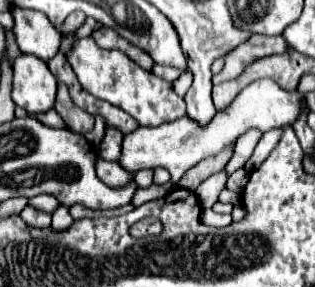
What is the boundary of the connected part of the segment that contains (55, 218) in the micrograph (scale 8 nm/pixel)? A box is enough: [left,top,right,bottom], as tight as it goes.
[52,206,72,232]

